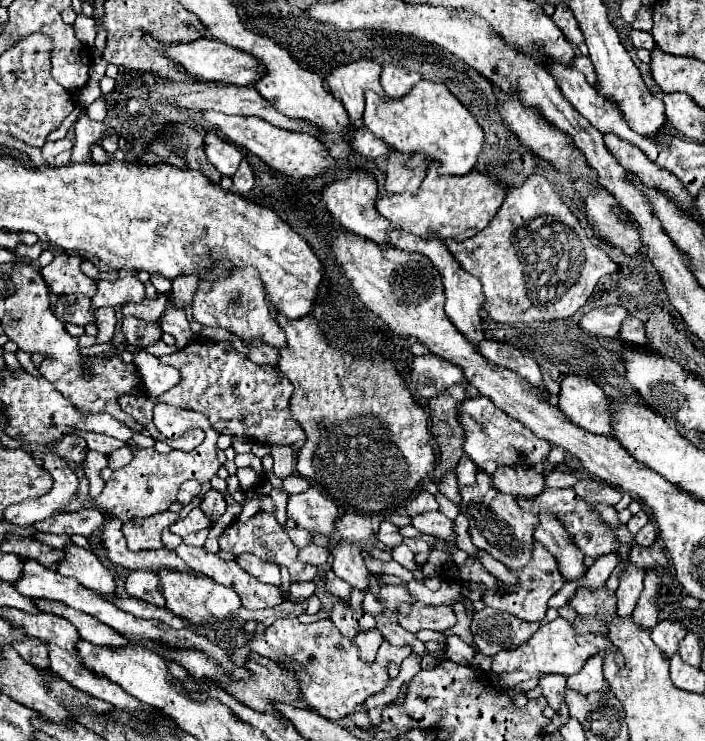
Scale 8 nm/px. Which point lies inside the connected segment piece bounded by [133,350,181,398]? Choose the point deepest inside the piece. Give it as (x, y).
(158, 378)

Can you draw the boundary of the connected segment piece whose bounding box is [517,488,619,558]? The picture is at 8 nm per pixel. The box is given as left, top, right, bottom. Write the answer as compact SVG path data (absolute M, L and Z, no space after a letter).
M545 488L537 498L517 498L519 506L527 512L539 514L539 512L549 512L553 516L557 516L557 520L565 526L569 538L573 540L573 544L587 556L587 558L597 558L601 554L609 554L613 552L619 544L611 532L611 528L601 522L601 518L597 514L593 514L587 508L587 502L577 498L573 488Z

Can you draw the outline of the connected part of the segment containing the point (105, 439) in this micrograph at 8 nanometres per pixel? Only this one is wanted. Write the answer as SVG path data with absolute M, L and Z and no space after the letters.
M73 432L73 434L83 436L83 438L87 440L89 450L97 450L97 452L103 452L103 454L111 454L113 450L125 446L125 442L115 440L115 438L109 438L109 436L105 436L105 434L99 434L99 436L97 436L97 434L83 434L83 432Z

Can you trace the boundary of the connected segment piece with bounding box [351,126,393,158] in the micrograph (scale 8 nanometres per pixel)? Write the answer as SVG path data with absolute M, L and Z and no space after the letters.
M355 126L353 132L355 132L355 134L351 134L353 136L353 146L365 158L389 156L393 152L393 150L389 150L389 146L385 146L385 142L381 142L379 138L373 138L371 134L367 134L367 130L363 126Z

